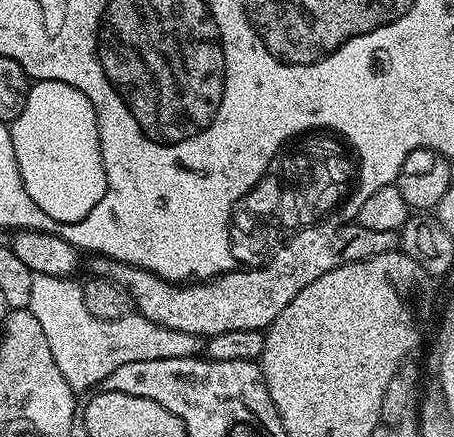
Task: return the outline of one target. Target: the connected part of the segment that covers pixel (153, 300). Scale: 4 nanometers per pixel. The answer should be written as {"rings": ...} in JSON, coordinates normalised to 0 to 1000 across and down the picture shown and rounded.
{"rings":[[[733,506],[733,529],[707,529],[696,515],[672,515],[663,524],[672,538],[659,531],[663,547],[645,556],[645,584],[628,574],[628,602],[645,602],[645,611],[628,611],[628,620],[654,620],[663,638],[584,638],[584,629],[540,629],[529,616],[515,616],[498,629],[480,629],[476,638],[392,652],[352,638],[330,620],[275,611],[271,645],[293,673],[300,719],[368,753],[445,771],[535,753],[570,757],[590,753],[606,725],[632,707],[641,680],[650,680],[659,661],[685,652],[694,634],[711,634],[711,625],[758,602],[808,597],[817,588],[835,588],[835,579],[872,574],[879,565],[877,531],[800,524],[782,506]]]}

